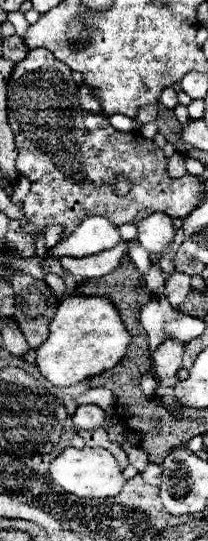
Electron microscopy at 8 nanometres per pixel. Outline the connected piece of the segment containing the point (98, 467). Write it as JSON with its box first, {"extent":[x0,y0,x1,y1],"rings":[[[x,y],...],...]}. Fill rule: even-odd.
{"extent":[50,447,128,499],"rings":[[[68,447],[52,461],[50,473],[52,473],[52,479],[56,479],[56,483],[60,487],[64,487],[68,493],[74,493],[74,495],[86,497],[86,499],[114,497],[128,483],[128,479],[124,479],[124,475],[122,475],[122,469],[120,469],[118,461],[114,459],[114,455],[102,447],[96,447],[96,449],[92,449],[92,447],[84,447],[84,449]]]}

